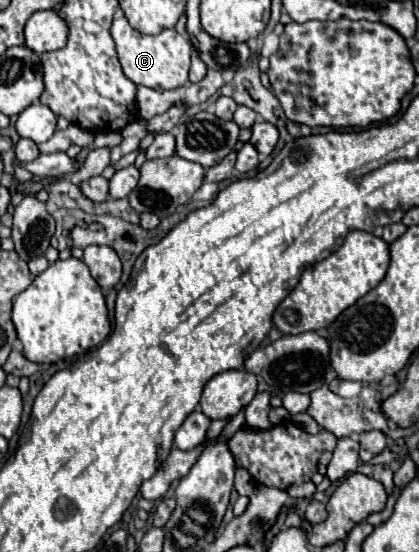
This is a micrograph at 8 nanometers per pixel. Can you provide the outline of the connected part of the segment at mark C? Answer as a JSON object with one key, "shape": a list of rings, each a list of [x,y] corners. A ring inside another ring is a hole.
{"shape":[[[116,16],[110,28],[110,34],[116,42],[116,52],[118,52],[122,70],[134,84],[142,84],[154,90],[174,90],[188,82],[192,46],[188,38],[178,34],[174,28],[162,30],[158,36],[146,36],[134,30],[124,16]]]}

